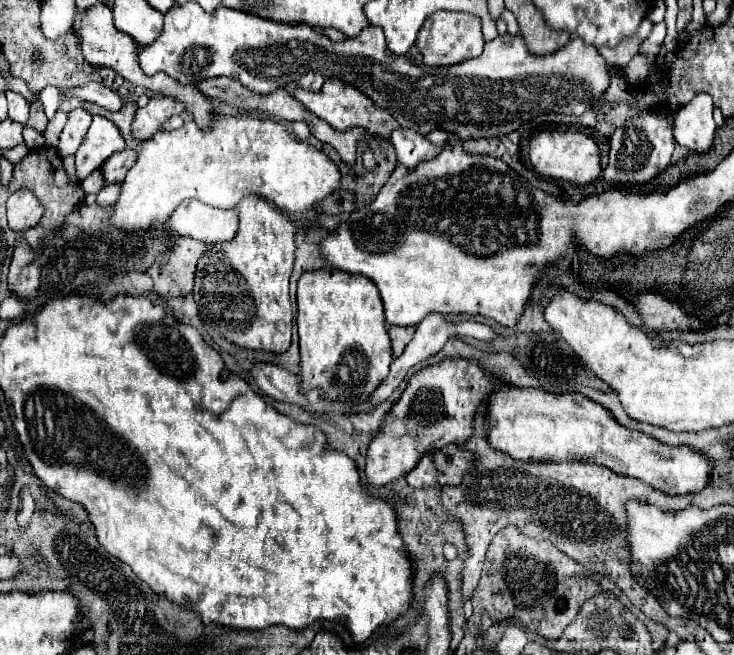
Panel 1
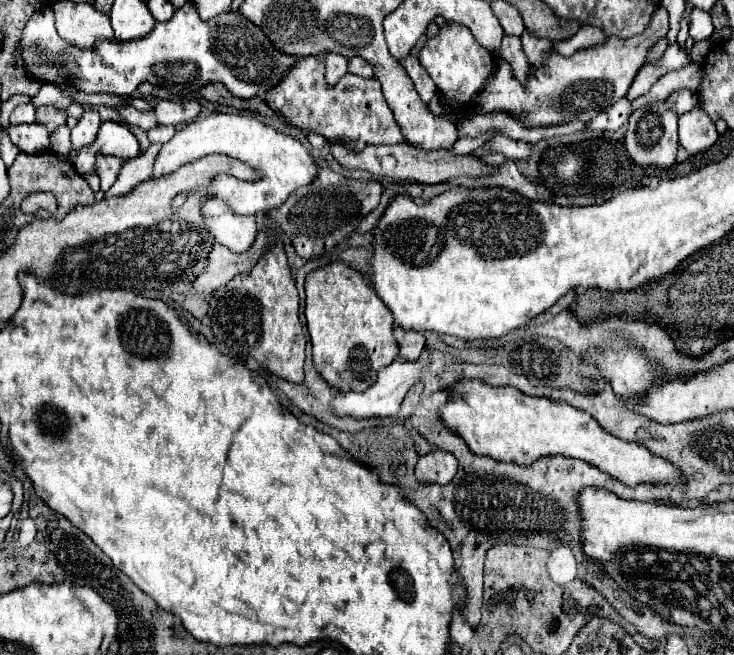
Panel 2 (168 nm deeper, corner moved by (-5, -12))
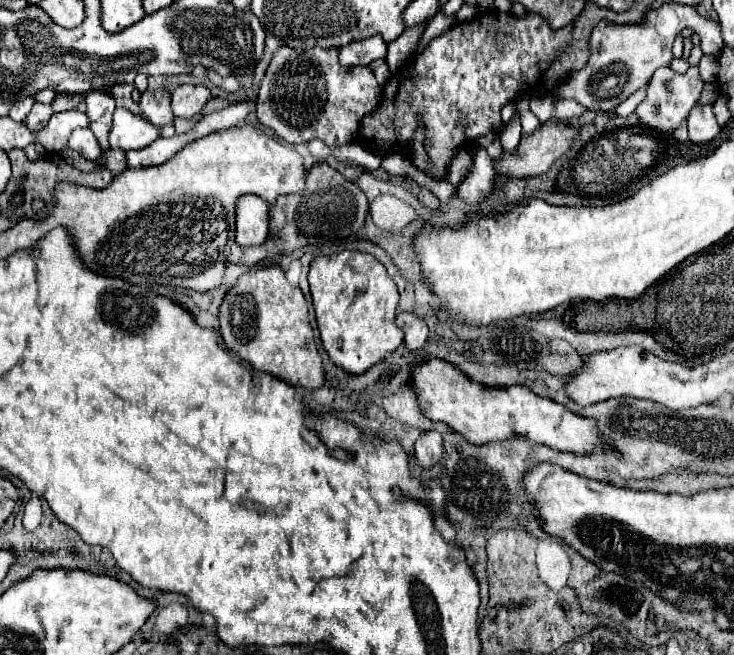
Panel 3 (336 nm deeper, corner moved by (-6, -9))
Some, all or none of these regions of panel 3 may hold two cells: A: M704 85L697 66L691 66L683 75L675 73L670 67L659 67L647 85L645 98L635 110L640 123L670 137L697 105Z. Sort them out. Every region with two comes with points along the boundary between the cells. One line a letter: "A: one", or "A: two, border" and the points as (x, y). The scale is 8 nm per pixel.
A: one

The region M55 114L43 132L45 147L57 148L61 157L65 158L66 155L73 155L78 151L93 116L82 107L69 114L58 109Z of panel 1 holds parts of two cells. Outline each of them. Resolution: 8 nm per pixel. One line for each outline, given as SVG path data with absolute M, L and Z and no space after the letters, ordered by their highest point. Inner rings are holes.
M76 108L67 114L67 122L59 135L58 153L62 158L78 151L84 135L90 128L93 116L84 108Z
M59 110L55 113L53 119L49 121L44 134L45 147L57 148L59 144L59 135L67 122L66 112Z

